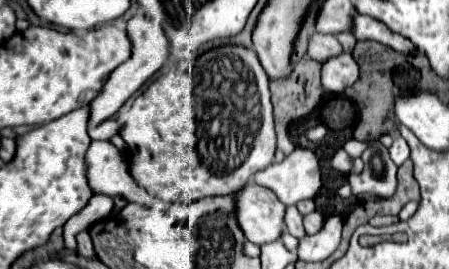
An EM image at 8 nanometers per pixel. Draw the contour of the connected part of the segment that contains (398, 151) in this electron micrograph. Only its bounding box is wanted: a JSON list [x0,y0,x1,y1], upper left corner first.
[389,137,409,167]

